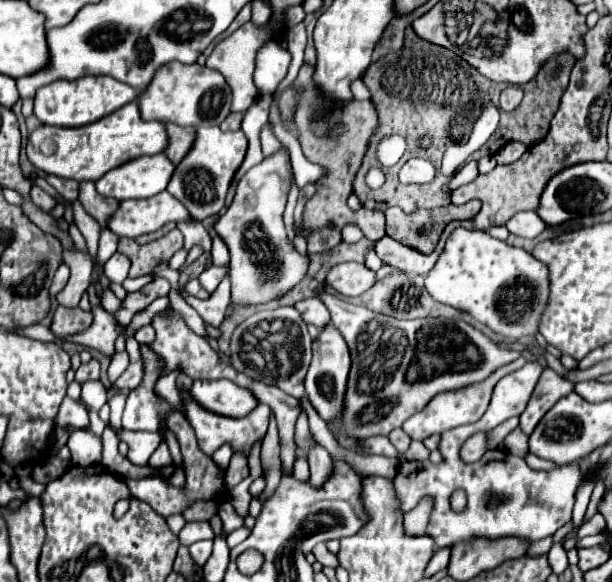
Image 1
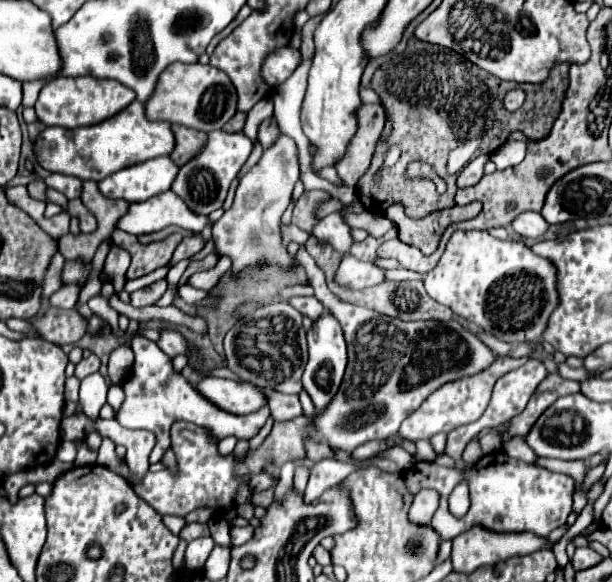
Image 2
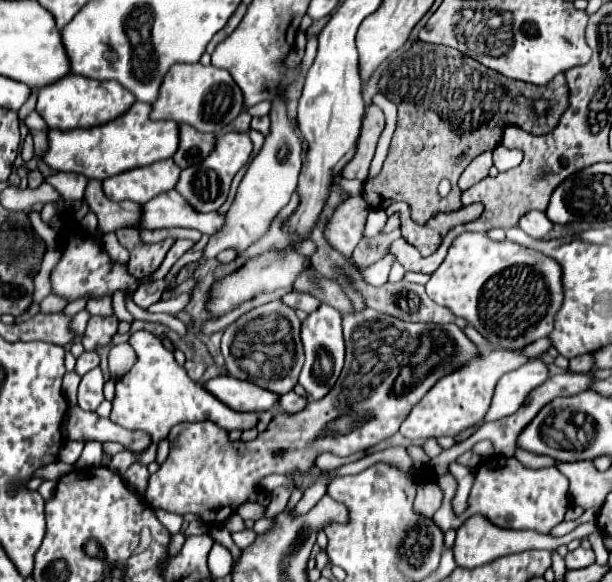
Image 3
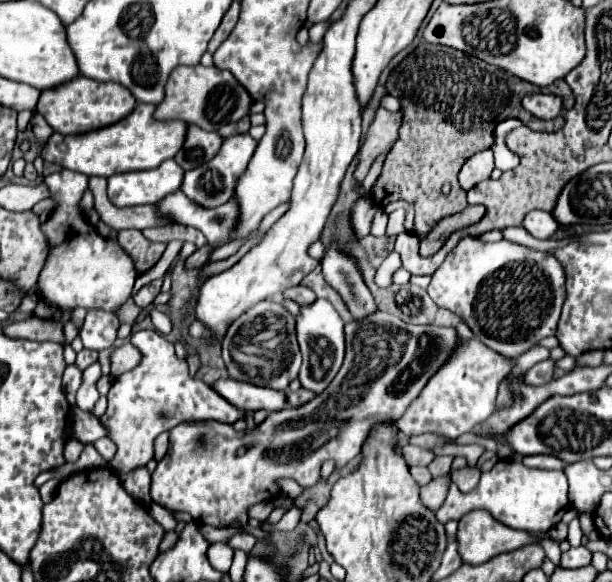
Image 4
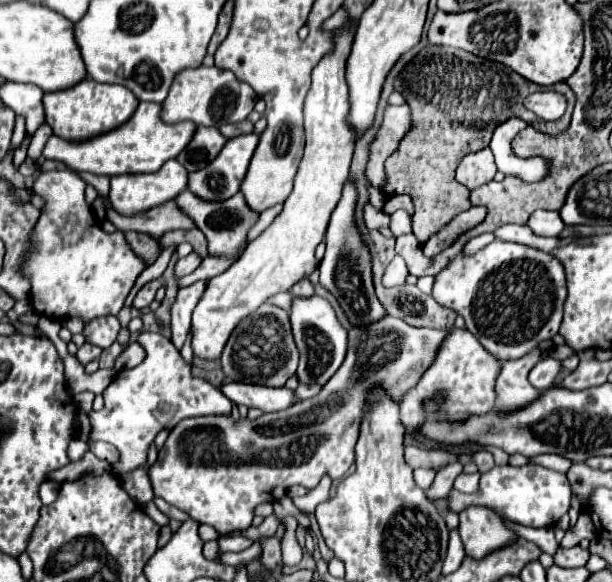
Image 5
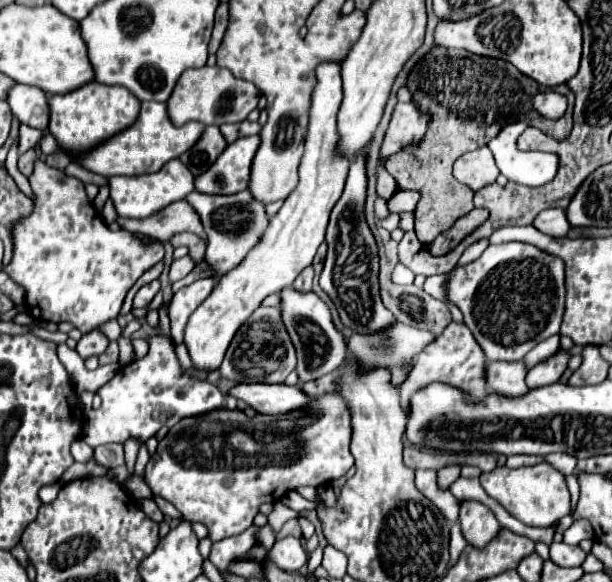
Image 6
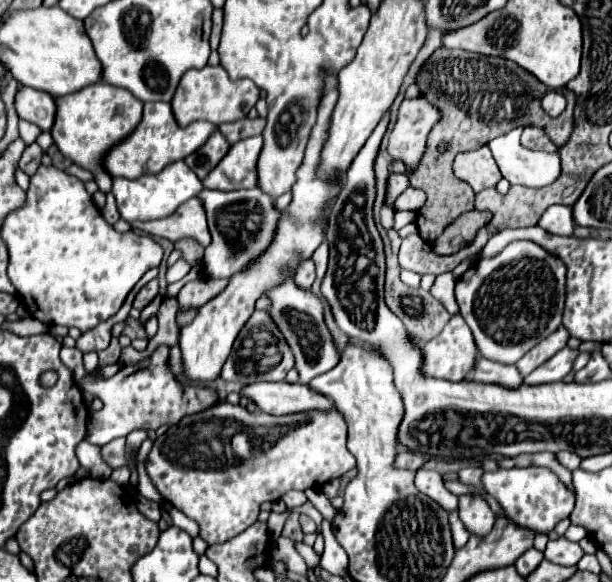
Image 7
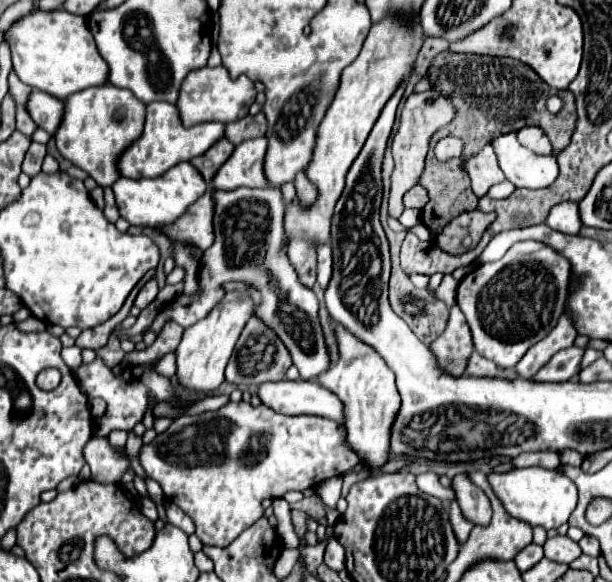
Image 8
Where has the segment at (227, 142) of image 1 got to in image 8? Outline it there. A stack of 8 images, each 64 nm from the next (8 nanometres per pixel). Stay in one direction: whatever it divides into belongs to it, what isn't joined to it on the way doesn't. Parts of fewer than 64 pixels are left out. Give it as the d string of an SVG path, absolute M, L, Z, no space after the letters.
M252 138L240 142L232 156L220 166L216 178L210 180L210 186L216 190L234 190L240 186L248 188L264 188L268 180L264 176L262 164L266 154L268 140L266 138Z

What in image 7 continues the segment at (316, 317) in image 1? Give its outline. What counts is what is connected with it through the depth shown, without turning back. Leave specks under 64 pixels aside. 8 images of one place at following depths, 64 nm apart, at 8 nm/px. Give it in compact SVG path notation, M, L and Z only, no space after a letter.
M304 260L304 262L300 264L300 268L298 268L296 276L294 276L294 282L296 282L300 288L304 288L304 290L310 290L310 286L312 286L314 278L316 278L314 262L312 262L312 260Z

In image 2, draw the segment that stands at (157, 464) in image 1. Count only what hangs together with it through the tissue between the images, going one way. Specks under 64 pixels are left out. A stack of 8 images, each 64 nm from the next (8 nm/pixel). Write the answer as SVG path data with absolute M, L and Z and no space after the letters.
M134 336L132 342L132 350L136 356L136 362L132 366L132 376L130 380L124 382L124 392L126 392L126 400L116 416L116 420L124 426L124 428L144 428L156 434L158 442L150 454L150 464L156 464L162 460L164 452L170 446L170 426L174 420L186 420L186 422L194 422L200 428L208 430L208 436L216 442L224 440L226 436L234 436L238 440L252 440L260 428L266 424L268 416L270 416L270 408L264 406L248 416L232 416L216 406L212 406L210 402L204 402L204 398L196 392L194 386L190 386L182 374L174 372L172 368L172 360L168 360L168 356L156 346L156 342L150 342L142 336Z

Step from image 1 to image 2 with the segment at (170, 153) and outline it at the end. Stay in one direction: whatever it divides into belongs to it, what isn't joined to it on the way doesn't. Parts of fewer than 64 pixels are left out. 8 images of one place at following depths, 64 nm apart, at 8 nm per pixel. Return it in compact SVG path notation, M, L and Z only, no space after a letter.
M172 124L172 132L174 132L174 150L170 158L174 164L182 166L202 150L206 142L206 134L196 132L192 128L184 128L180 124Z

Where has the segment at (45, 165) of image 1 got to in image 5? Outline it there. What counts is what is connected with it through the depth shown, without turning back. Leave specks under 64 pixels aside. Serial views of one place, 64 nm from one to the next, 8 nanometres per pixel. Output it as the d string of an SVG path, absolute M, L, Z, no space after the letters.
M140 104L130 120L124 126L118 126L110 132L94 136L82 142L70 142L60 136L50 136L44 146L42 156L50 160L64 162L74 172L92 172L102 176L118 176L118 174L142 174L142 172L156 172L166 160L176 158L186 144L194 136L196 124L180 122L180 124L166 124L160 120L160 104Z

